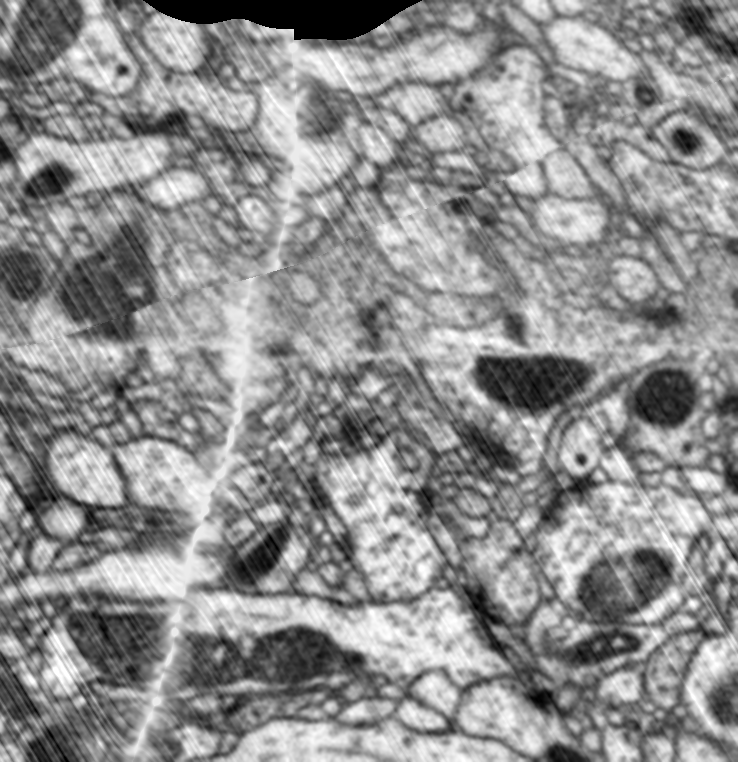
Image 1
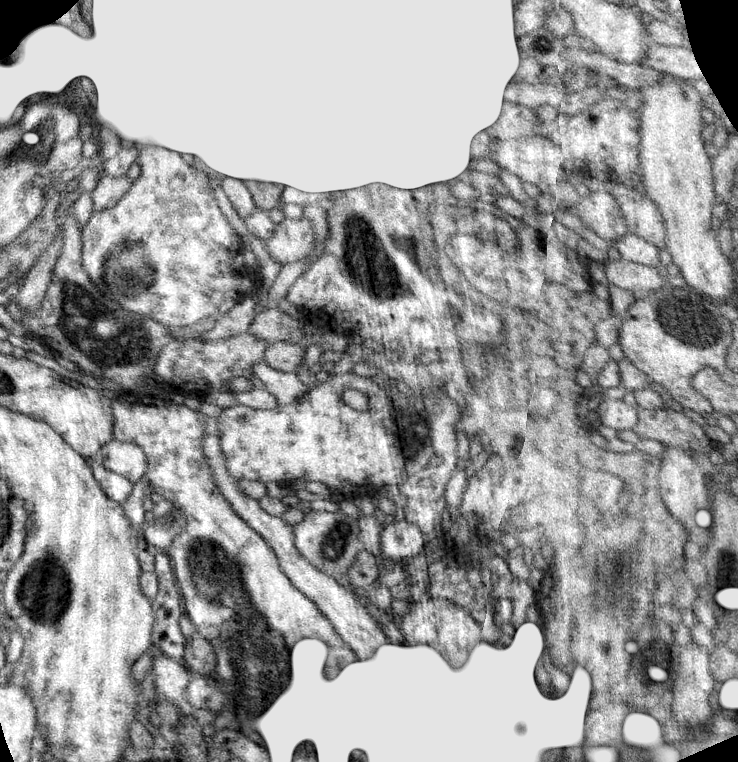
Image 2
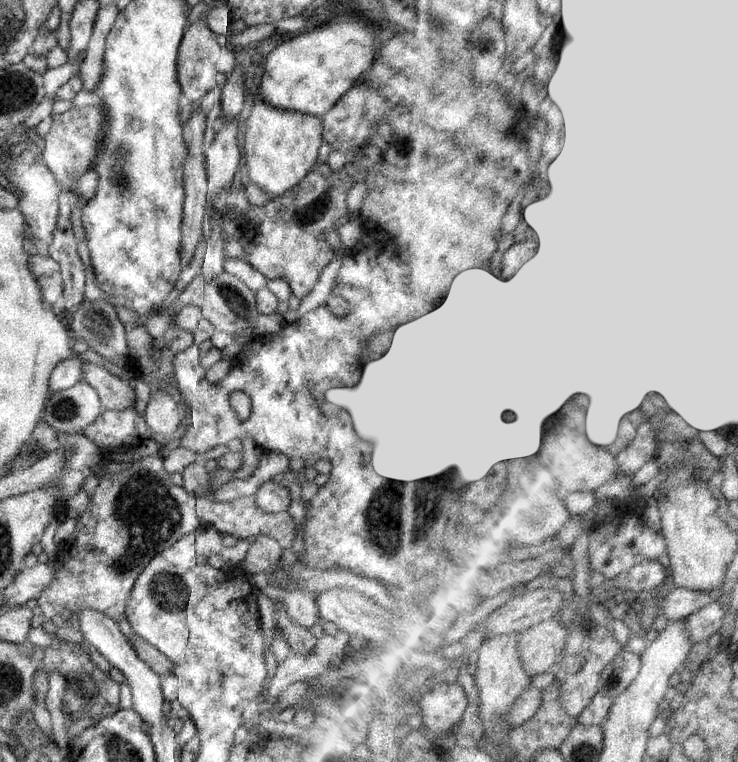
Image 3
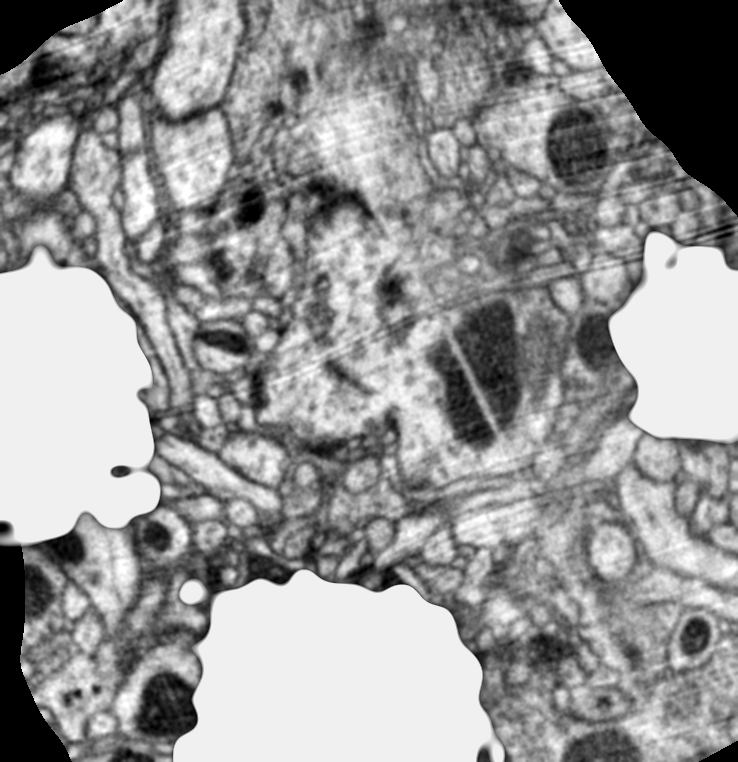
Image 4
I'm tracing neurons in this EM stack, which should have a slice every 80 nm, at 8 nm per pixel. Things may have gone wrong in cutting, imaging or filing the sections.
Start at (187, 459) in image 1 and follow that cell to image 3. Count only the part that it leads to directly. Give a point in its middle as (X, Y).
(279, 148)

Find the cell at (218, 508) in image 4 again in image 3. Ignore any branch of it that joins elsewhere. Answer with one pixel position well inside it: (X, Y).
(113, 393)

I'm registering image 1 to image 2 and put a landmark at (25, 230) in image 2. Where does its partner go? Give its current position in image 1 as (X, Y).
(693, 666)

